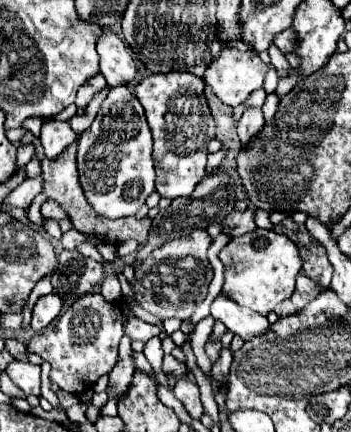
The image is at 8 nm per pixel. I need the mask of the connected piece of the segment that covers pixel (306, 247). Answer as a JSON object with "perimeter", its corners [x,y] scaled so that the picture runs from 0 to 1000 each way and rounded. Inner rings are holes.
{"perimeter":[[[812,502],[795,521],[778,525],[778,535],[806,539],[840,558],[840,567],[852,572],[852,590],[863,600],[863,632],[886,646],[903,646],[903,655],[915,655],[915,664],[932,669],[949,641],[949,618],[932,600],[926,572],[903,563],[903,553],[892,553],[880,535],[863,521],[846,521],[829,502]]]}

